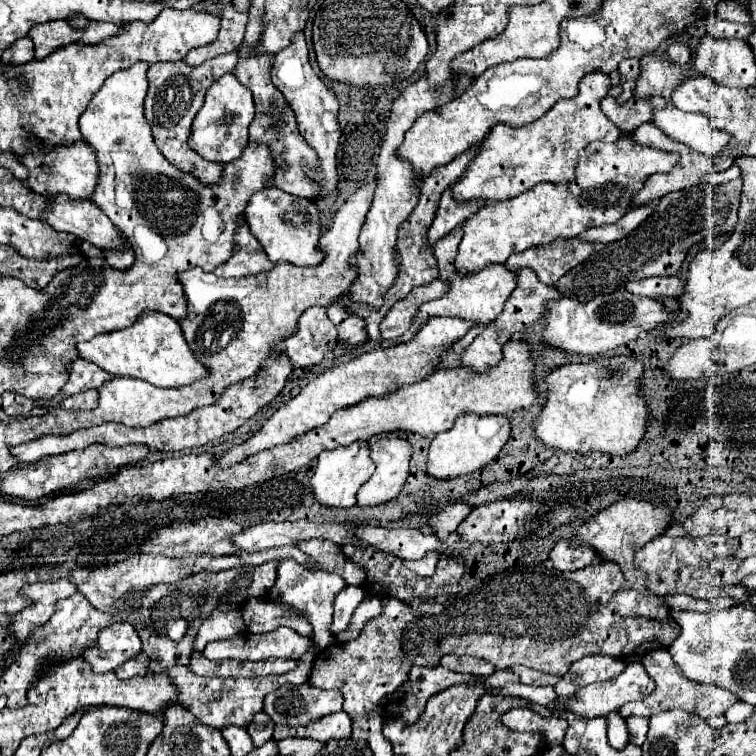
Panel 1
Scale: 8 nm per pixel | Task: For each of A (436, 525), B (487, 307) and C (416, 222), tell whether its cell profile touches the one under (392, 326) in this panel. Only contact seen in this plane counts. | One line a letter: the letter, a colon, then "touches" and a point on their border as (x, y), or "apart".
A: apart
B: touches (433, 299)
C: touches (400, 300)

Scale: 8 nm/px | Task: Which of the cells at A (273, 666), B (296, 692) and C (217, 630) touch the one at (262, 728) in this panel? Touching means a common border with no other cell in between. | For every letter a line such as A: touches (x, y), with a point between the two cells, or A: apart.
A: apart
B: touches (269, 716)
C: apart

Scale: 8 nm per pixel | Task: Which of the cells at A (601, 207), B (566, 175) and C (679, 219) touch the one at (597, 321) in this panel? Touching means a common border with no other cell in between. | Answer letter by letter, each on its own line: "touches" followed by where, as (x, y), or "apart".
A: apart
B: apart
C: touches (590, 298)

